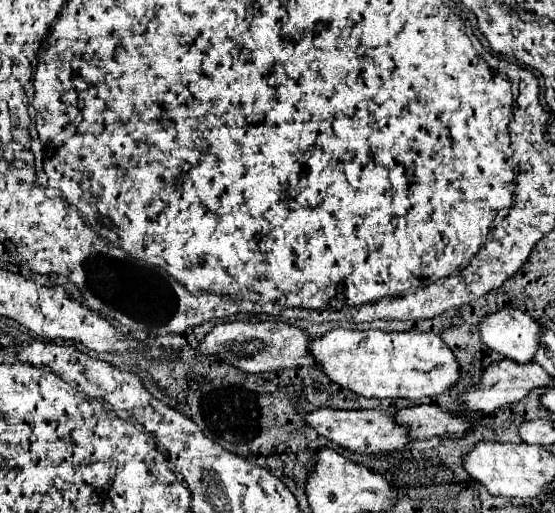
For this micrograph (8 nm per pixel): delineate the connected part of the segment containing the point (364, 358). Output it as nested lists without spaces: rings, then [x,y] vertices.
[[[334,329],[310,347],[316,363],[326,375],[362,397],[378,399],[420,399],[434,397],[452,389],[460,381],[460,363],[456,361],[450,347],[434,333],[386,333],[380,329],[352,331]]]

